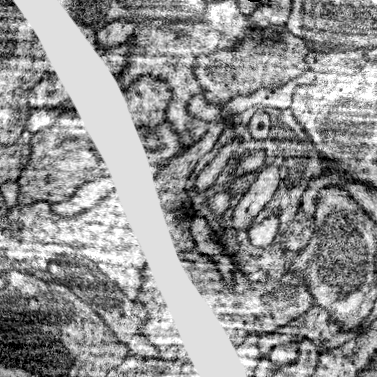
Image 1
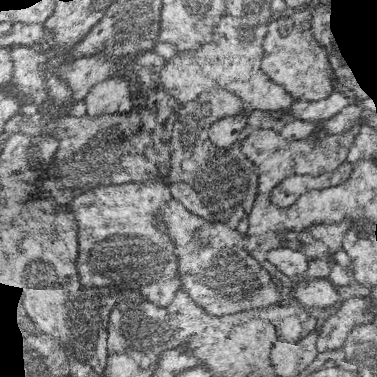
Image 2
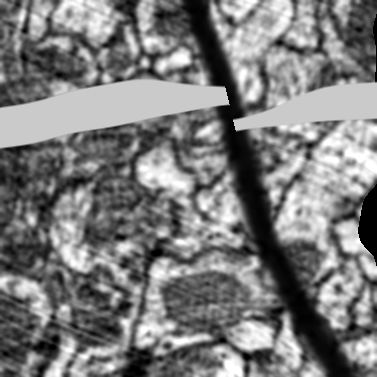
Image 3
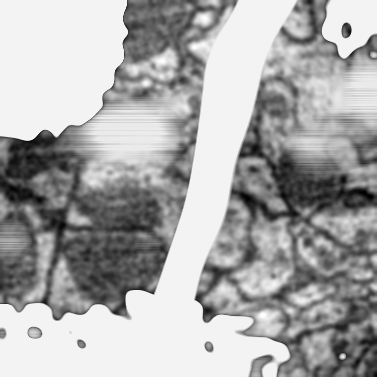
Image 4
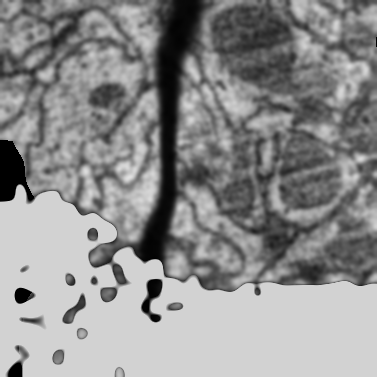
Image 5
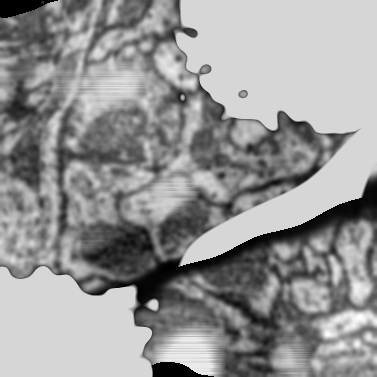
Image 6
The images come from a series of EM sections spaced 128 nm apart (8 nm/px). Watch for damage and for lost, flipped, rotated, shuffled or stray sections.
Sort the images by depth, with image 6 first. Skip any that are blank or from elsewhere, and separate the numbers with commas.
6, 2, 4, 3, 1, 5

